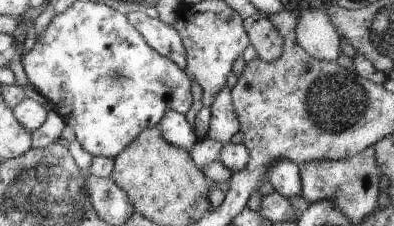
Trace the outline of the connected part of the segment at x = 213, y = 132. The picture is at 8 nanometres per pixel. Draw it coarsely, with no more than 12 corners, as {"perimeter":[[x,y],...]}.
{"perimeter":[[230,89],[211,104],[207,137],[229,143],[240,131]]}

